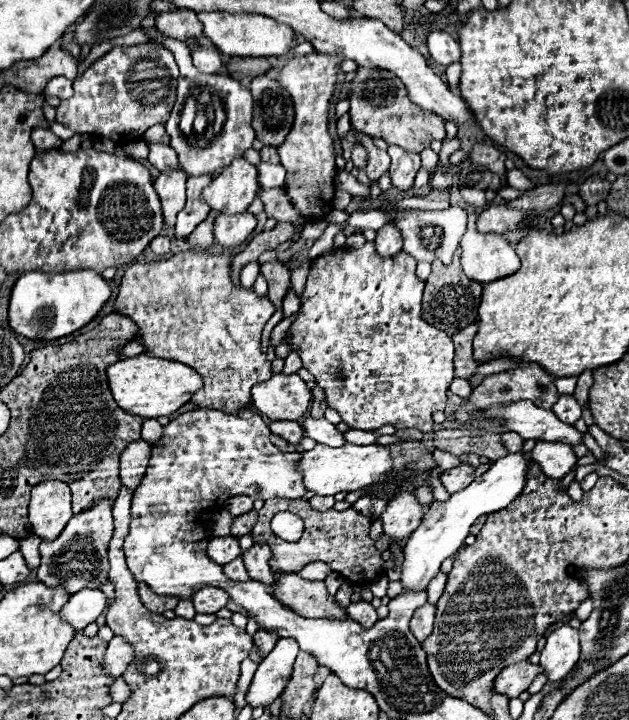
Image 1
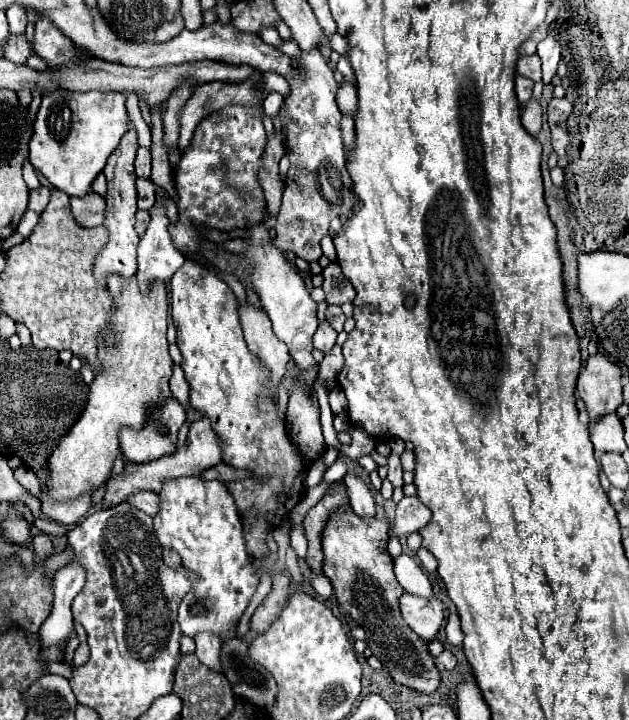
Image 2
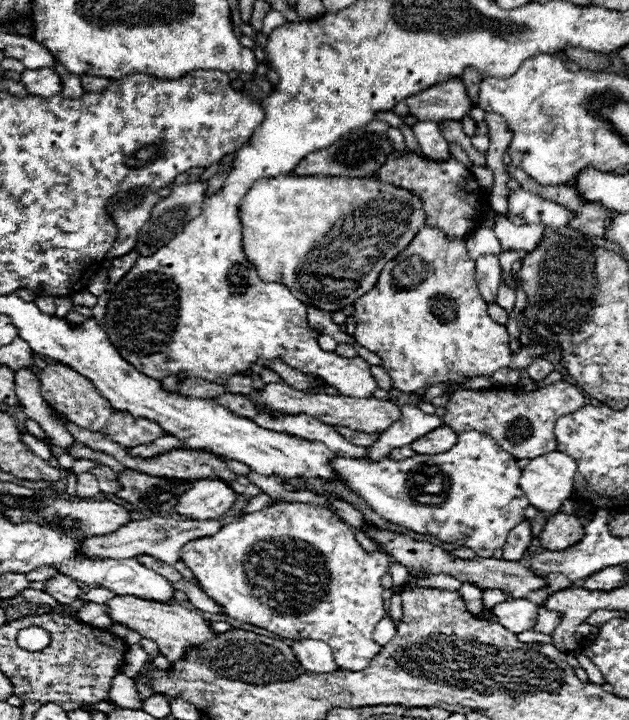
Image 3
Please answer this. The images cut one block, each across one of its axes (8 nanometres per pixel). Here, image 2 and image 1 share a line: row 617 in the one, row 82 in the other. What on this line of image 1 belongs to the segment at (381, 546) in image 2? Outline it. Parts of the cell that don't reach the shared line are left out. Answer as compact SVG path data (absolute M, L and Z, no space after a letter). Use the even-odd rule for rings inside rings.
M358 66L356 76L350 82L348 100L350 100L348 114L350 114L350 122L354 130L368 134L372 138L382 138L388 144L402 146L404 150L422 152L424 148L430 146L432 140L444 140L446 136L444 120L412 104L400 78L396 78L388 70Z

